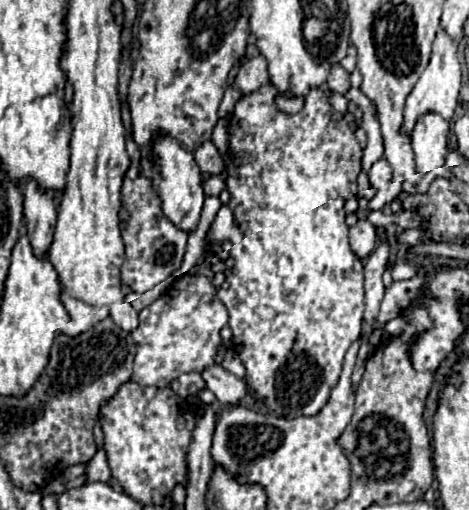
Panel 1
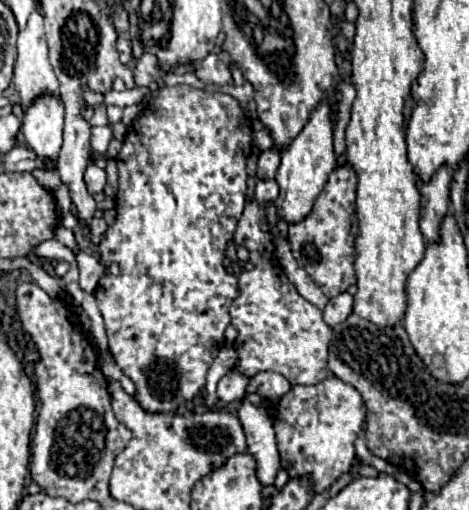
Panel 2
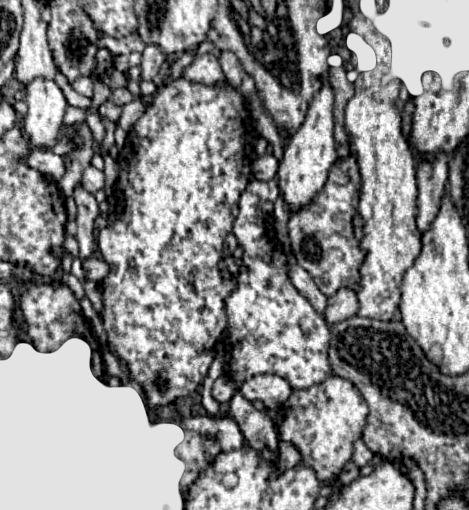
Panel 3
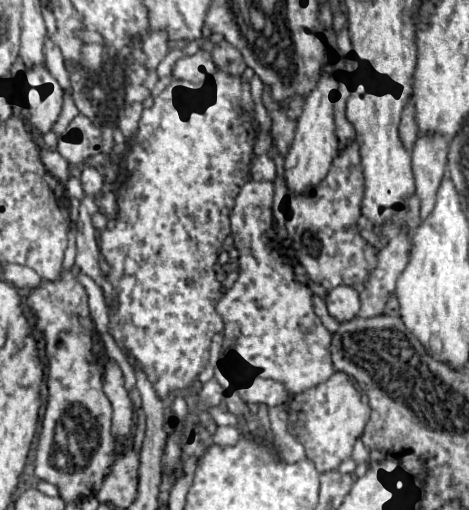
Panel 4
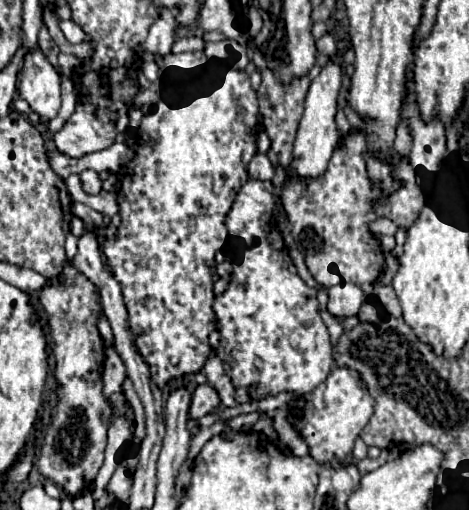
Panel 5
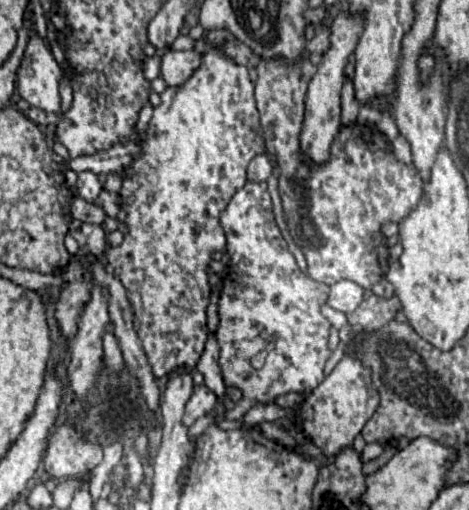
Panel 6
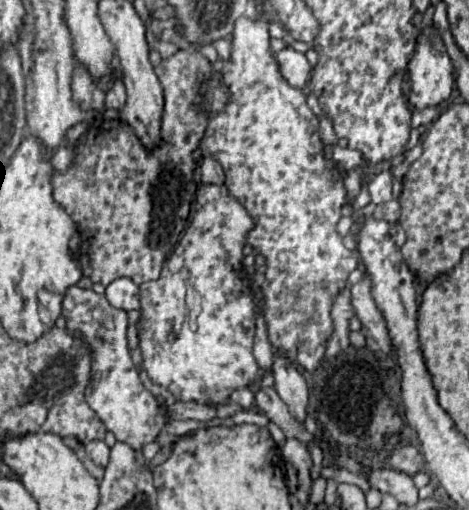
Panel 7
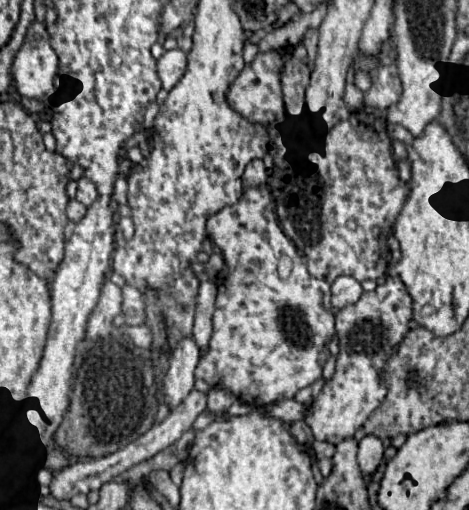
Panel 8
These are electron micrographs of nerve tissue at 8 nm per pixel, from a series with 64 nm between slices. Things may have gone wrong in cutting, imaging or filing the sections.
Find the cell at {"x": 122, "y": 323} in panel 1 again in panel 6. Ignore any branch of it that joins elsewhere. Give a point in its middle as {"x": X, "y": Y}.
{"x": 346, "y": 296}

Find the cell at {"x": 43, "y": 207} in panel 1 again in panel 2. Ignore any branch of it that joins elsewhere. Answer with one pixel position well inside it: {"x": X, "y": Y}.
{"x": 435, "y": 197}

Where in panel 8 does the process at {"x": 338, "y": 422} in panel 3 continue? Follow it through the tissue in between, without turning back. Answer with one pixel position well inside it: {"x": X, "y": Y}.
{"x": 368, "y": 332}

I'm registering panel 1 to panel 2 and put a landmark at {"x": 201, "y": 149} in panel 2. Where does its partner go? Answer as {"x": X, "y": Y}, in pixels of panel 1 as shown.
{"x": 275, "y": 146}

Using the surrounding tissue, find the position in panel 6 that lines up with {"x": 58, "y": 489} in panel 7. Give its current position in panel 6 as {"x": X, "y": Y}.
{"x": 410, "y": 489}

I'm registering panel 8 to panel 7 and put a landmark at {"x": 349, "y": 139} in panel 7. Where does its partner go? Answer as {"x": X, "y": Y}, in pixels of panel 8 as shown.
{"x": 119, "y": 139}

